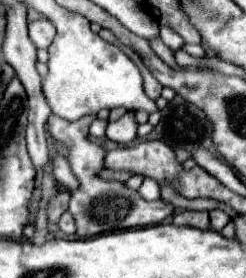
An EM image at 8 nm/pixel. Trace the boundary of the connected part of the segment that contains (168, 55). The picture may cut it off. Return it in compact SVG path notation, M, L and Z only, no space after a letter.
M152 38L152 40L148 40L150 42L150 48L168 64L168 66L172 66L172 68L176 68L178 64L176 64L176 58L174 58L174 50L170 50L160 38Z

